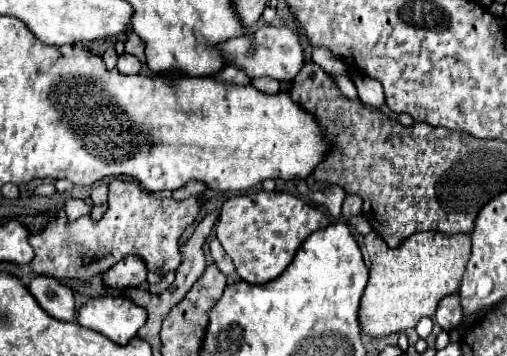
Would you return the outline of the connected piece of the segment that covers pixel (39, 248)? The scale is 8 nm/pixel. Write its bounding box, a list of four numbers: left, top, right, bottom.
[28,179,204,279]

